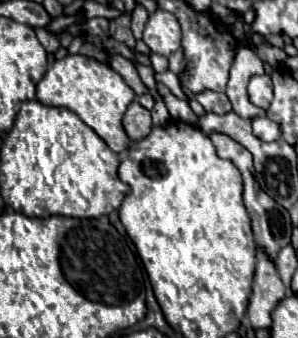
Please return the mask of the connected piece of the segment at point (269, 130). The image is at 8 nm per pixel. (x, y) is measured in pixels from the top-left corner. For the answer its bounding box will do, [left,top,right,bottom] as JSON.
[252,118,280,142]

